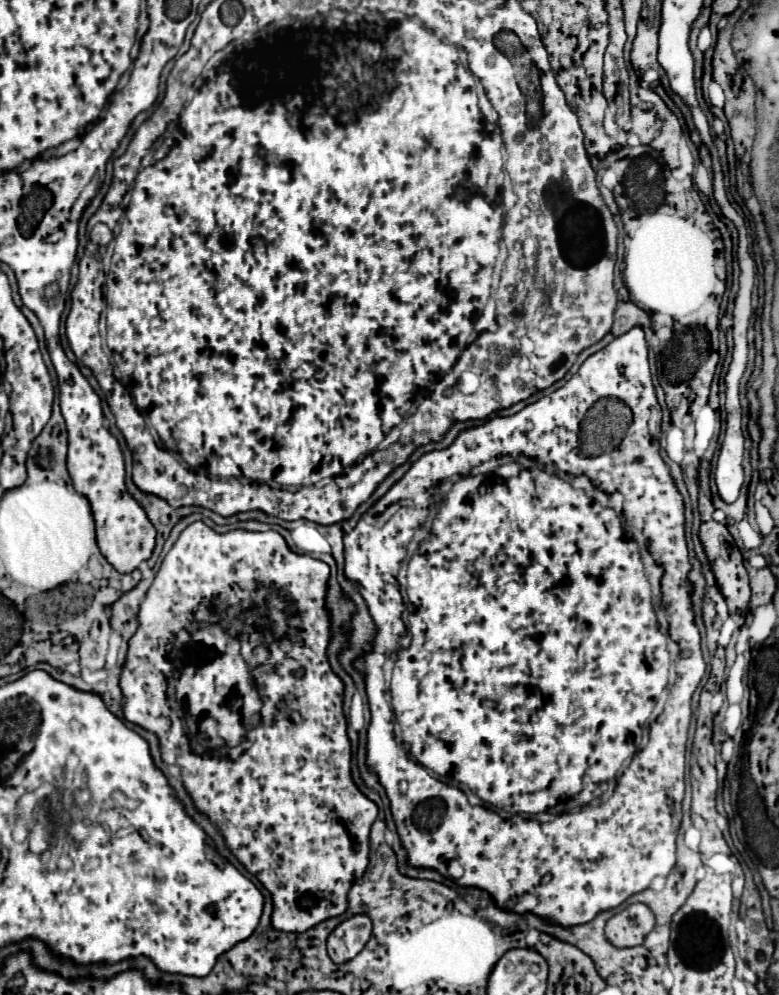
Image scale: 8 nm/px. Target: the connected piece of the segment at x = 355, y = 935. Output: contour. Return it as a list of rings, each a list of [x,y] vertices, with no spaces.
[[[352,916],[344,920],[328,936],[328,954],[336,964],[352,960],[368,942],[372,934],[372,922],[368,916]]]

